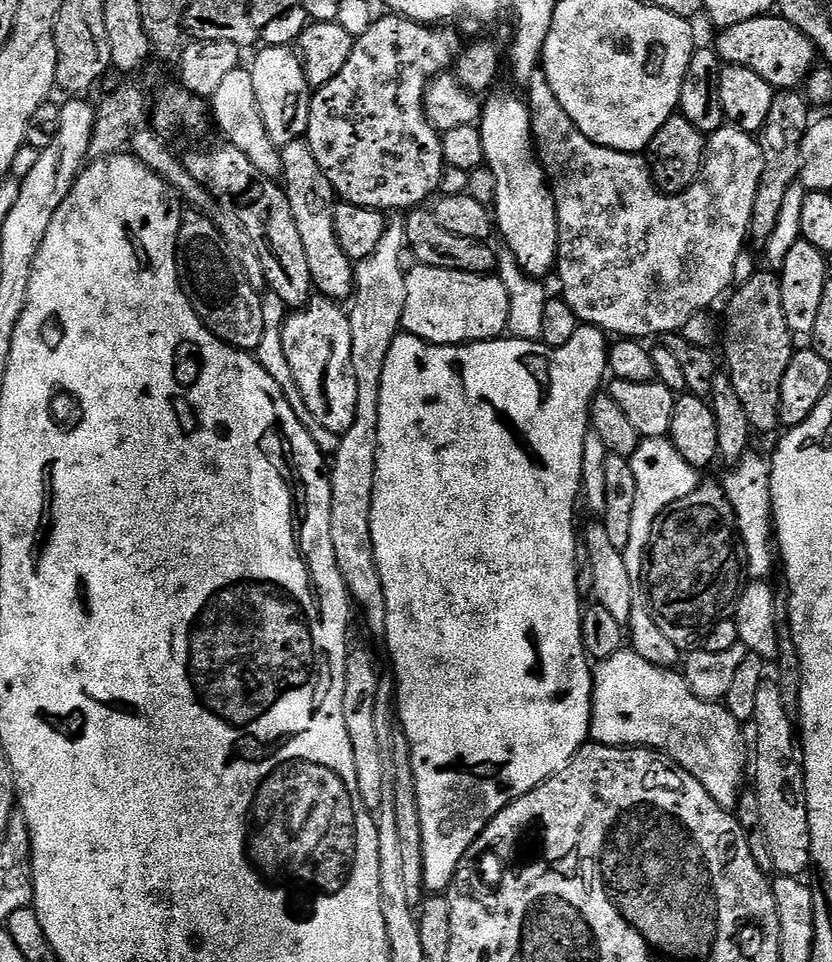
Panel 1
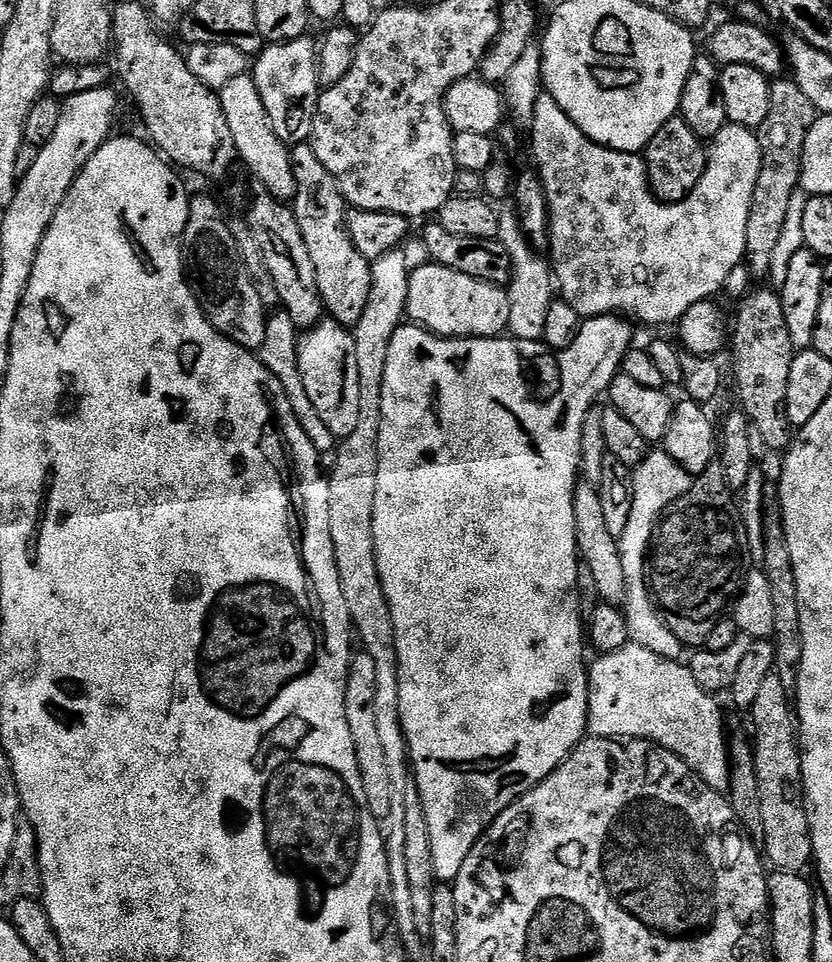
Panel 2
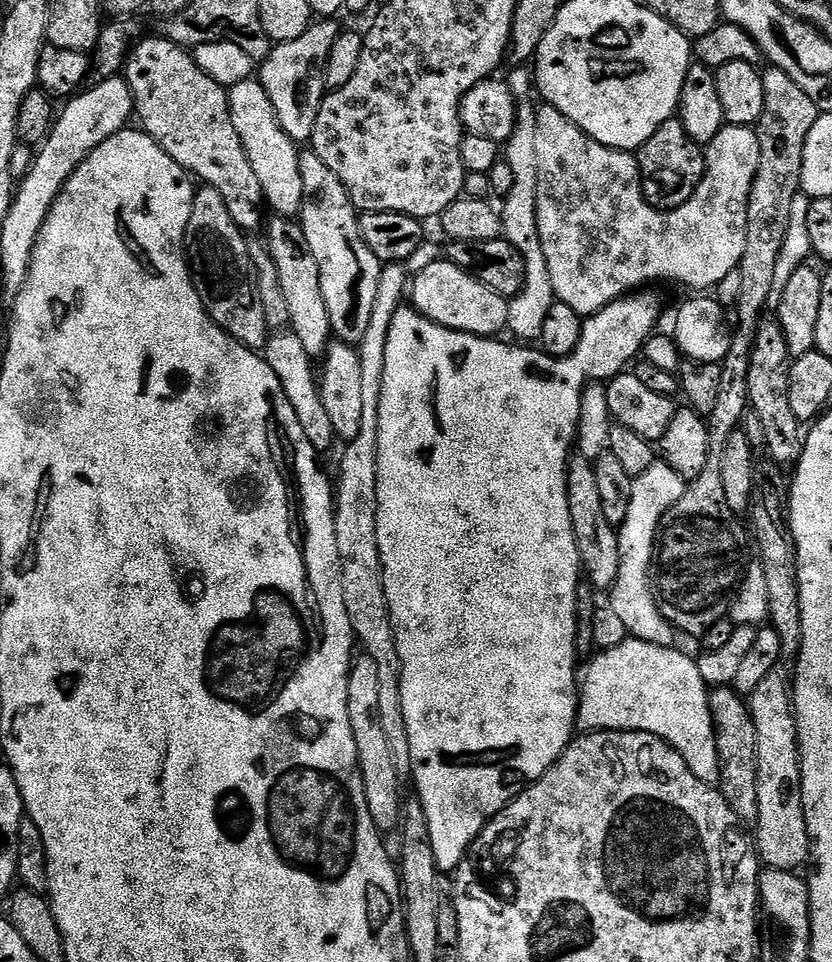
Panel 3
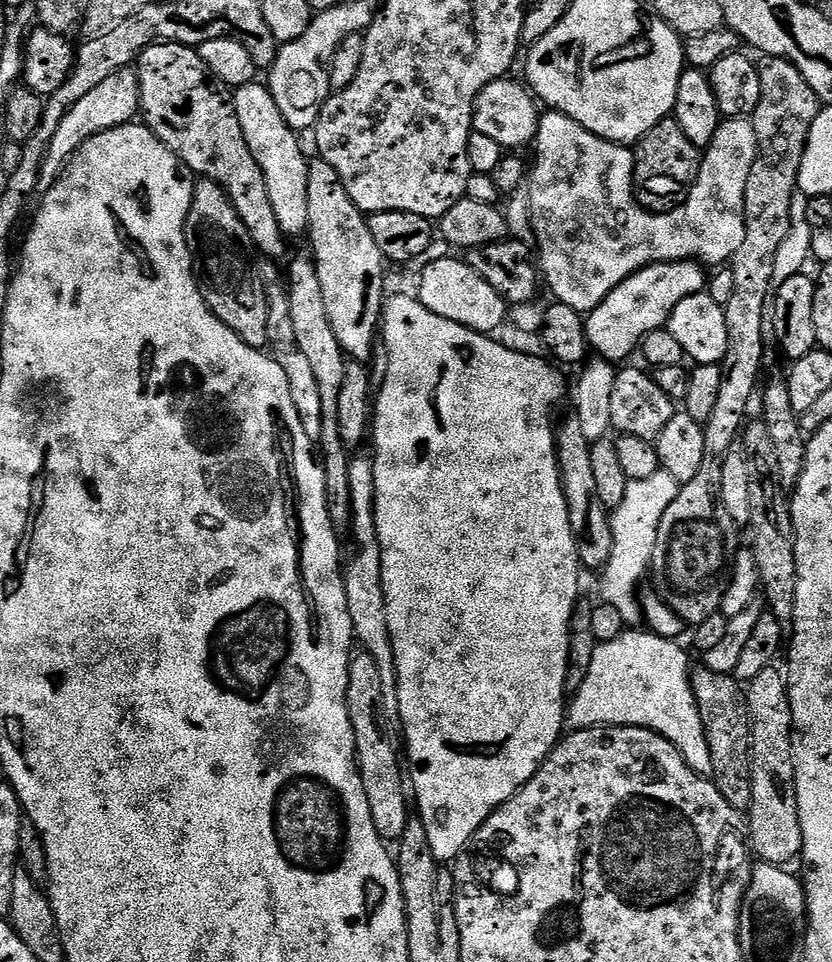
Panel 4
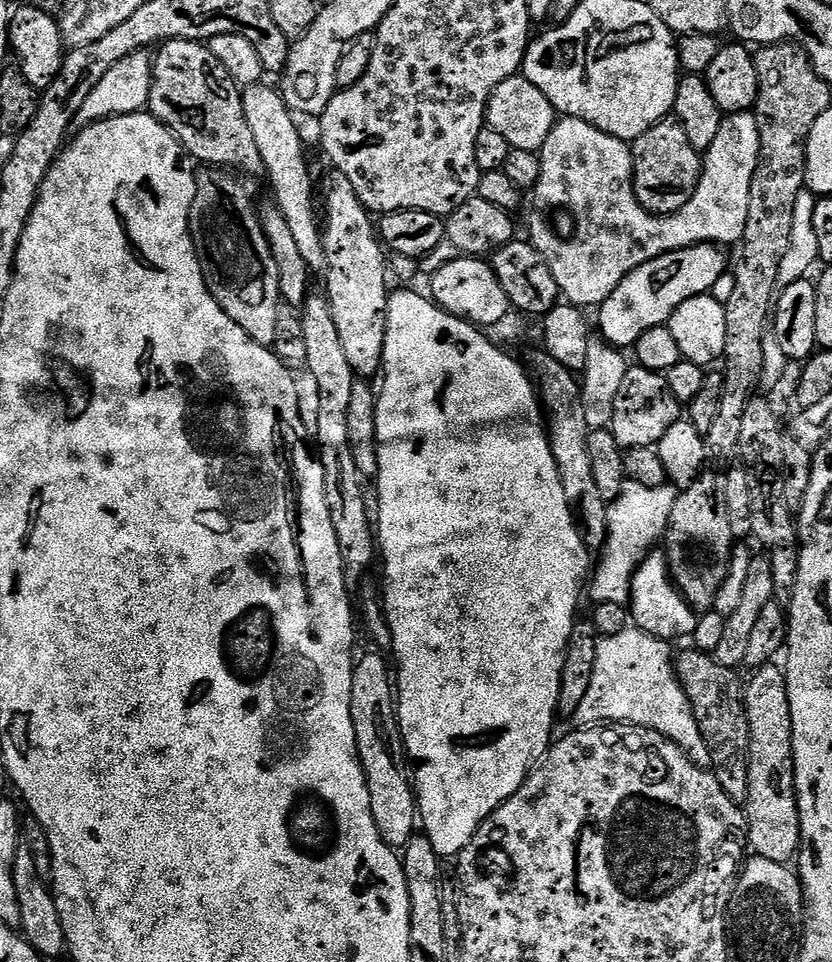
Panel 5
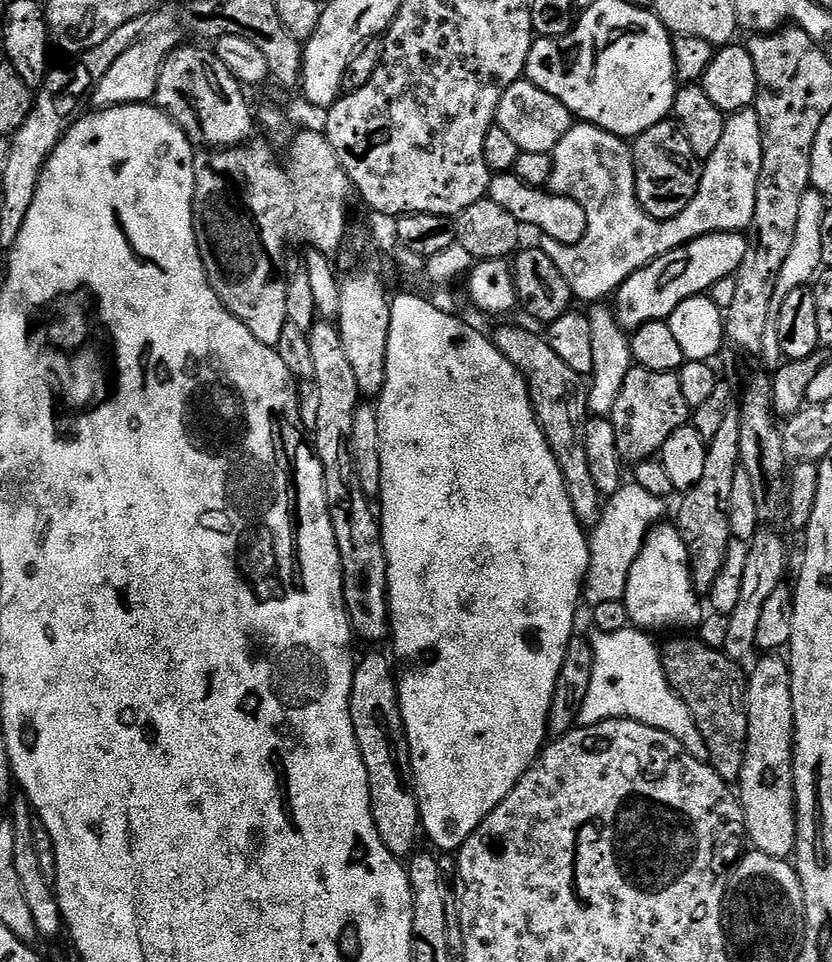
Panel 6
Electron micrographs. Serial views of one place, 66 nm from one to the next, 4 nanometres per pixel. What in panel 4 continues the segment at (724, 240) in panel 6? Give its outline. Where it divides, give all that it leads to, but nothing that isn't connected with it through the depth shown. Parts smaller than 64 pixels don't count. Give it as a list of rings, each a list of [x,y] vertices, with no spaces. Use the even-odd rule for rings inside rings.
[[[675,260],[673,264],[652,264],[636,272],[597,306],[587,313],[588,343],[599,359],[624,362],[631,352],[635,353],[647,332],[665,327],[672,311],[684,298],[705,291],[705,269],[694,260]]]

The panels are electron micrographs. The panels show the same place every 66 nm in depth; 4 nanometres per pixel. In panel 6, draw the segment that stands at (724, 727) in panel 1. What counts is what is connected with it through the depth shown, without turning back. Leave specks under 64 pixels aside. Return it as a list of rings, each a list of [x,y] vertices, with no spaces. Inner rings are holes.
[[[627,626],[614,633],[597,631],[591,637],[594,670],[590,678],[590,694],[582,702],[578,725],[589,728],[603,720],[636,720],[670,734],[694,758],[707,761],[706,742],[698,734],[688,707],[670,686],[660,661],[660,648],[647,631]]]

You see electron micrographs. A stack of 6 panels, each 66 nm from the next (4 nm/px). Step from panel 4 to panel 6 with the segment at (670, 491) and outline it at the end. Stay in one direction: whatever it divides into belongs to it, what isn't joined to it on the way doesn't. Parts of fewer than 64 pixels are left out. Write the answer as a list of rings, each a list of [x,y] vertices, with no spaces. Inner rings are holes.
[[[635,482],[621,484],[615,494],[603,501],[600,521],[588,536],[590,562],[582,585],[582,600],[585,605],[623,601],[626,594],[626,578],[630,578],[630,566],[634,566],[634,558],[638,558],[648,531],[657,522],[665,519],[664,506],[664,500],[654,498],[654,494],[642,490],[642,486]]]

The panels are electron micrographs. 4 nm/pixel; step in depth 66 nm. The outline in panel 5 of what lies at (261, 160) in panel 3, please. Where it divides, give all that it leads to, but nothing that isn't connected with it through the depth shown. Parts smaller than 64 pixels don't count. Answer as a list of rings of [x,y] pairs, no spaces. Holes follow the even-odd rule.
[[[268,82],[251,84],[243,89],[242,106],[246,114],[246,122],[250,122],[250,130],[254,133],[254,142],[258,145],[258,154],[262,154],[266,180],[272,183],[274,202],[282,210],[286,223],[290,226],[292,237],[298,242],[298,250],[302,258],[306,258],[309,273],[327,273],[326,250],[322,224],[316,220],[316,212],[312,209],[312,178],[308,174],[308,160],[304,157],[304,140],[300,137],[297,117],[289,112],[284,97]]]

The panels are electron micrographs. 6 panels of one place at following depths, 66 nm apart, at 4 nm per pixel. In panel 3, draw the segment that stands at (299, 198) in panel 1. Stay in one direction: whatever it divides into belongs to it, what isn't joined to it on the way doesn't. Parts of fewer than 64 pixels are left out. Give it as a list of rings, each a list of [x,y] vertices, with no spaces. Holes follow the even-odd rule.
[[[311,150],[301,151],[300,173],[302,174],[302,206],[298,223],[306,234],[306,246],[310,246],[310,254],[314,254],[314,262],[318,262],[318,270],[322,278],[322,298],[326,298],[326,314],[330,314],[333,337],[337,341],[358,346],[366,335],[373,315],[382,261],[376,257],[374,250],[370,250],[370,246],[366,246],[360,233],[358,210],[352,205],[350,194],[346,186],[342,186],[338,174],[334,174],[334,170],[330,170],[330,166],[326,166],[326,162],[322,162],[322,158],[318,158],[318,154]]]

